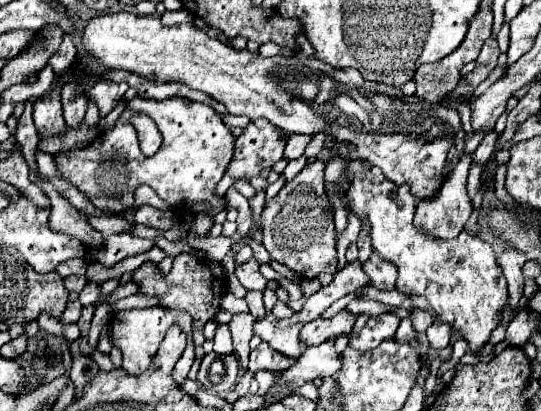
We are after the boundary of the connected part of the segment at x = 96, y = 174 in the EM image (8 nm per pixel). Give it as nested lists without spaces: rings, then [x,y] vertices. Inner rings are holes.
[[[134,96],[128,100],[124,114],[116,120],[112,130],[98,134],[82,150],[72,148],[70,152],[56,154],[54,162],[62,178],[88,196],[88,200],[100,210],[124,214],[135,201],[134,190],[140,184],[148,184],[170,208],[190,208],[196,202],[206,202],[210,210],[208,216],[216,216],[226,208],[226,200],[216,196],[216,184],[222,180],[232,154],[234,136],[210,106],[184,98],[168,98],[158,102]],[[134,112],[148,114],[162,134],[162,146],[152,158],[142,156],[136,130],[128,122]]]

